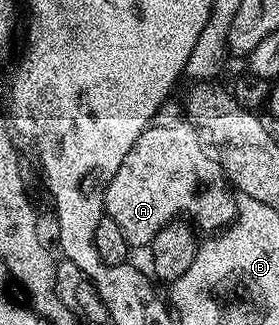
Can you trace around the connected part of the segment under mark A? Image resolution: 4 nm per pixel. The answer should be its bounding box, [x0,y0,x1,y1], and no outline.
[102,121,236,247]

